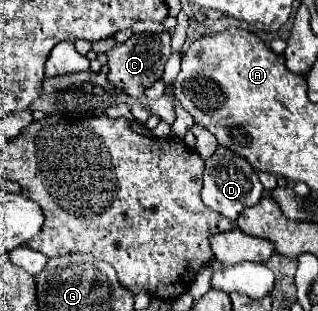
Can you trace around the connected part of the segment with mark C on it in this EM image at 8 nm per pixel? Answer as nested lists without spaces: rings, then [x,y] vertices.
[[[168,30],[132,34],[132,38],[128,42],[116,44],[108,52],[108,68],[110,68],[108,78],[112,84],[122,88],[128,96],[140,98],[140,96],[144,96],[144,90],[152,82],[156,82],[156,78],[162,76],[170,54],[172,54],[172,46],[170,46],[170,32]]]

